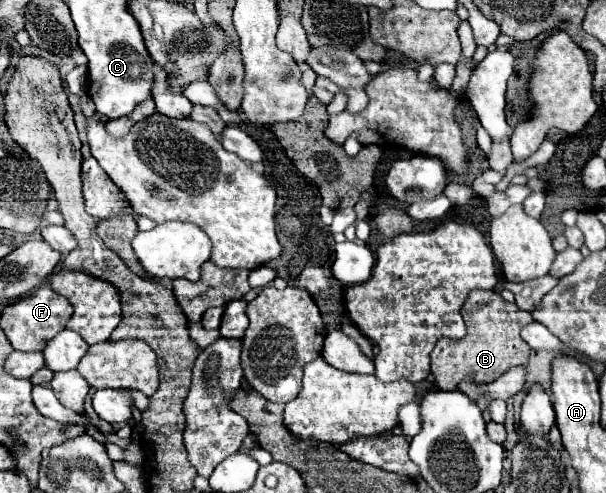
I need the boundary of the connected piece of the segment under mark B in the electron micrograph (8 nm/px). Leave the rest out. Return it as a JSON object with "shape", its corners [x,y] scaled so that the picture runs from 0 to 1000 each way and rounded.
{"shape":[[[779,588],[762,621],[762,645],[772,677],[762,690],[729,686],[713,710],[713,759],[719,763],[723,787],[752,791],[769,763],[785,775],[815,775],[842,751],[842,742],[861,742],[871,734],[875,702],[861,690],[858,669],[878,653],[875,633],[835,613],[815,588]]]}

